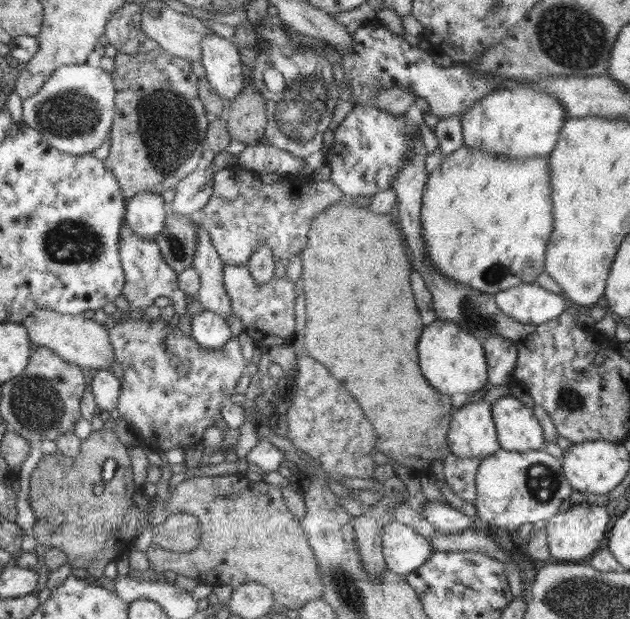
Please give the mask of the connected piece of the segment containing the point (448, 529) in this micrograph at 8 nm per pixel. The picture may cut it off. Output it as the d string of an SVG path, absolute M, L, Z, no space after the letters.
M446 500L427 501L423 515L433 525L436 533L461 533L476 525L473 518L451 507Z

